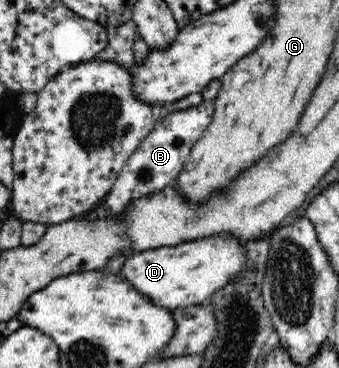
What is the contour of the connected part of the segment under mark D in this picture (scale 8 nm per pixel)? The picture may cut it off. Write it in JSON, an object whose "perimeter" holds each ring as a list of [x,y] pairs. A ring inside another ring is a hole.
{"perimeter":[[[216,235],[206,239],[194,239],[188,243],[180,243],[176,247],[158,247],[150,251],[136,253],[128,257],[120,271],[142,295],[150,297],[154,305],[176,309],[200,305],[210,299],[216,291],[226,287],[242,269],[246,267],[242,241],[232,235]],[[240,251],[240,253],[238,253]]]}

